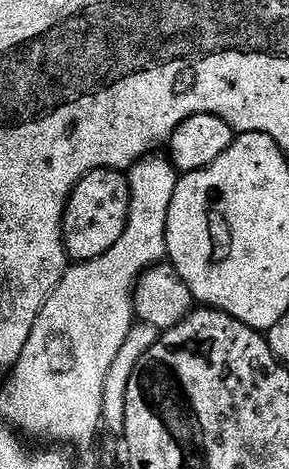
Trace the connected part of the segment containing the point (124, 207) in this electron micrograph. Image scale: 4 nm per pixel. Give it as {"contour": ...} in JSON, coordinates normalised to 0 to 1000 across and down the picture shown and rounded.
{"contour":[[[329,360],[266,390],[235,418],[235,439],[221,452],[221,533],[235,537],[239,559],[273,561],[339,552],[436,493],[450,458],[450,399],[443,380],[408,360]]]}

